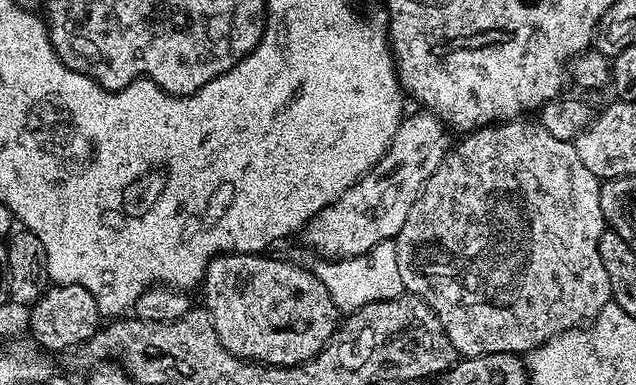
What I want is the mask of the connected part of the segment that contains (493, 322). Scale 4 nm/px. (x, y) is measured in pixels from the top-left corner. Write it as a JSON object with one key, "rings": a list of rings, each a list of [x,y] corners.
{"rings":[[[509,119],[486,125],[483,129],[473,129],[471,133],[461,136],[461,141],[449,148],[438,171],[434,171],[434,175],[430,175],[424,184],[414,207],[410,207],[410,215],[406,215],[406,223],[402,223],[402,231],[394,238],[398,271],[402,274],[405,290],[411,296],[421,297],[434,311],[461,358],[491,353],[527,355],[551,337],[557,337],[567,329],[587,325],[599,315],[603,305],[612,301],[610,278],[606,276],[606,267],[602,267],[602,255],[598,255],[598,239],[602,239],[606,228],[600,202],[601,178],[594,176],[582,164],[573,142],[556,139],[546,131],[546,127],[535,120],[528,120],[532,119]]]}

